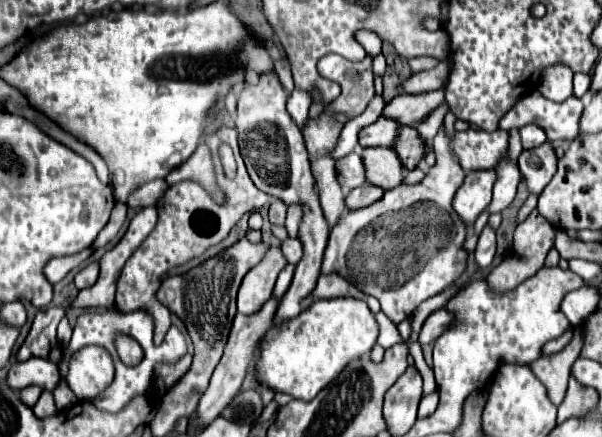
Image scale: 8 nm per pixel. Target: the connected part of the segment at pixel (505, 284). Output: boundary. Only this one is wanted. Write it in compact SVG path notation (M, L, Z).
M534 209L528 219L524 223L520 223L514 231L514 243L512 243L512 253L498 265L490 271L488 275L488 283L492 289L496 291L504 291L504 289L514 289L518 287L522 281L530 279L534 273L538 273L544 265L544 257L546 253L554 247L554 235L556 235L556 229Z

